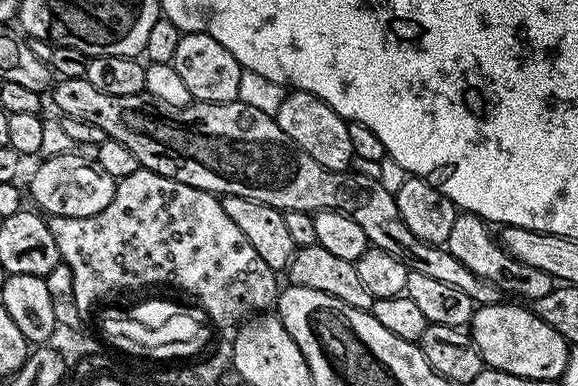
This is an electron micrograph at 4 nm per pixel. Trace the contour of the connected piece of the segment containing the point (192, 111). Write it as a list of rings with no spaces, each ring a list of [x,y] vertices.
[[[70,77],[68,79],[60,78],[55,81],[54,87],[51,89],[50,97],[56,103],[57,113],[60,116],[69,116],[70,118],[82,118],[82,122],[91,122],[94,126],[99,126],[100,129],[106,130],[106,134],[110,140],[122,142],[122,146],[127,146],[134,154],[134,158],[138,158],[138,162],[142,168],[149,168],[152,172],[162,174],[166,178],[174,178],[178,182],[186,182],[186,186],[194,186],[198,190],[206,190],[220,196],[237,196],[238,198],[254,198],[254,202],[266,202],[266,206],[278,208],[281,212],[286,213],[290,210],[302,210],[303,212],[341,212],[350,218],[354,218],[354,222],[358,222],[358,226],[362,226],[362,230],[366,230],[366,238],[369,245],[373,248],[381,248],[386,250],[386,254],[394,254],[394,258],[398,258],[398,262],[402,262],[407,266],[409,272],[417,272],[418,274],[427,274],[430,278],[436,279],[438,282],[446,282],[450,286],[455,286],[457,290],[462,290],[471,298],[473,305],[481,304],[499,304],[502,300],[502,293],[498,286],[494,286],[490,282],[486,282],[486,278],[478,278],[478,274],[472,273],[471,270],[466,270],[466,266],[462,266],[462,262],[458,262],[458,258],[454,258],[454,254],[450,254],[450,250],[446,246],[439,244],[427,244],[422,242],[422,238],[417,238],[413,232],[406,226],[406,222],[402,222],[402,218],[398,214],[398,206],[396,205],[396,197],[393,189],[387,188],[384,185],[383,179],[375,180],[366,174],[355,170],[347,172],[335,172],[334,170],[326,170],[326,166],[322,166],[318,162],[314,162],[314,158],[310,158],[310,154],[306,154],[306,150],[299,148],[294,141],[286,138],[286,134],[282,134],[282,126],[278,126],[275,115],[267,116],[262,114],[262,110],[254,110],[254,106],[246,106],[240,100],[231,100],[225,104],[206,104],[203,102],[193,102],[182,106],[169,106],[167,102],[162,102],[158,98],[141,94],[131,96],[130,98],[114,98],[110,94],[102,94],[96,87],[90,86],[90,82],[86,79],[78,77]]]

